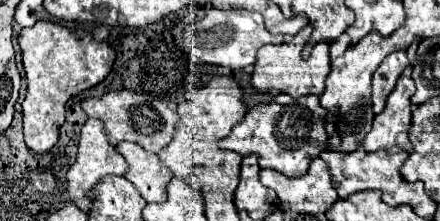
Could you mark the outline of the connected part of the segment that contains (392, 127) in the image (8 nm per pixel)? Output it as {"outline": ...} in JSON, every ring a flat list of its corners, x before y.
{"outline":[[402,74,394,90,386,98,386,106,380,114,374,116,372,130,364,138,364,150,386,150,388,146,400,146,406,152,412,152,412,142,408,138,412,104,410,98,416,90,416,84,410,76]]}

